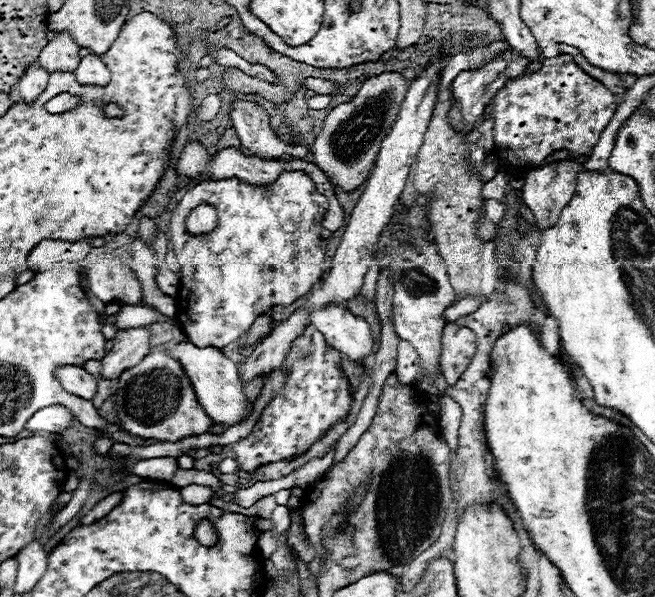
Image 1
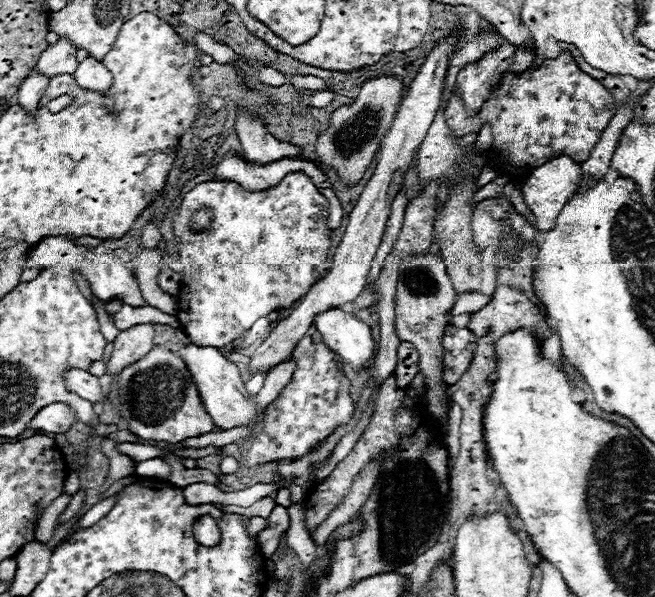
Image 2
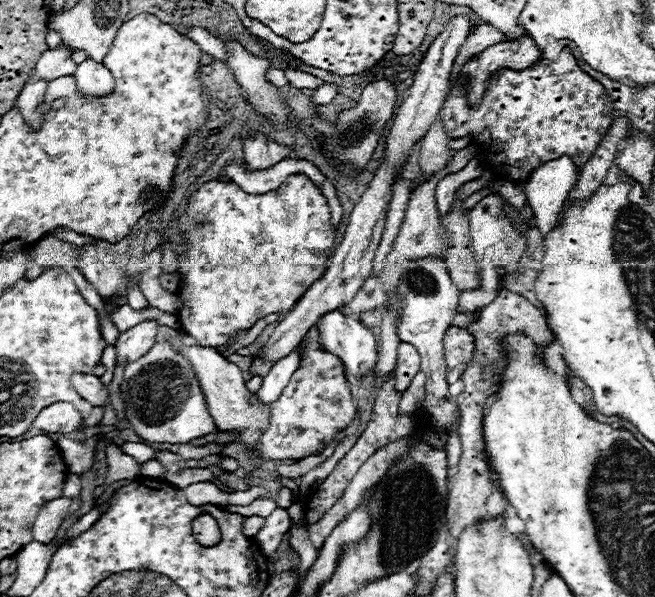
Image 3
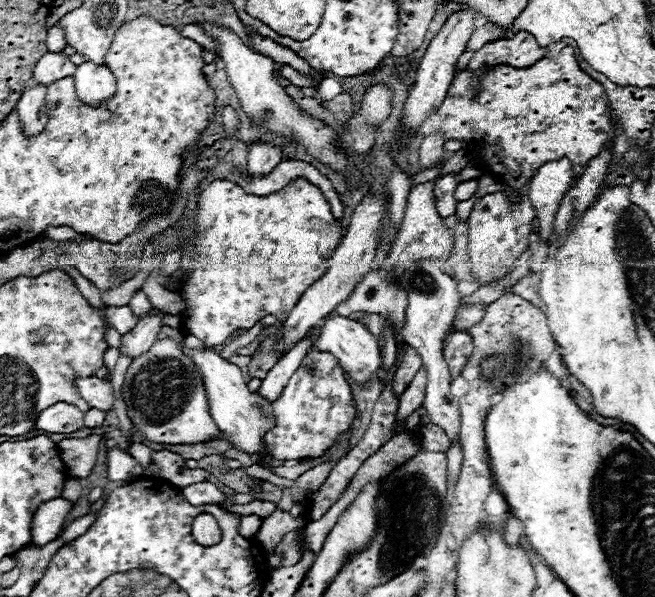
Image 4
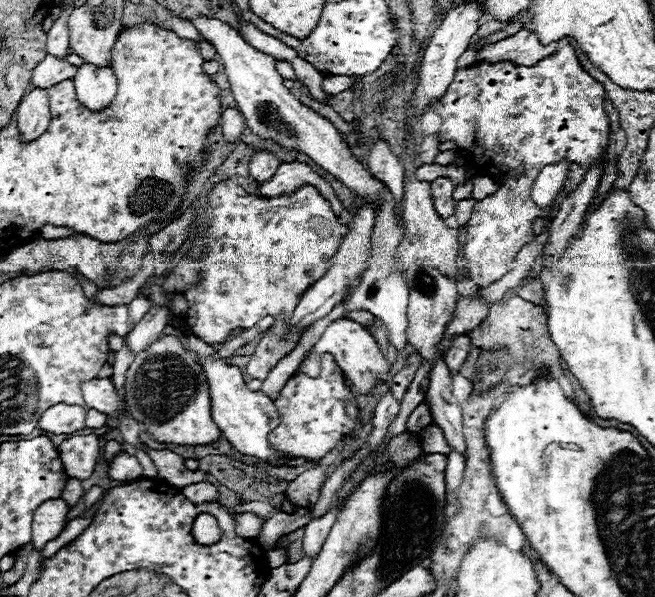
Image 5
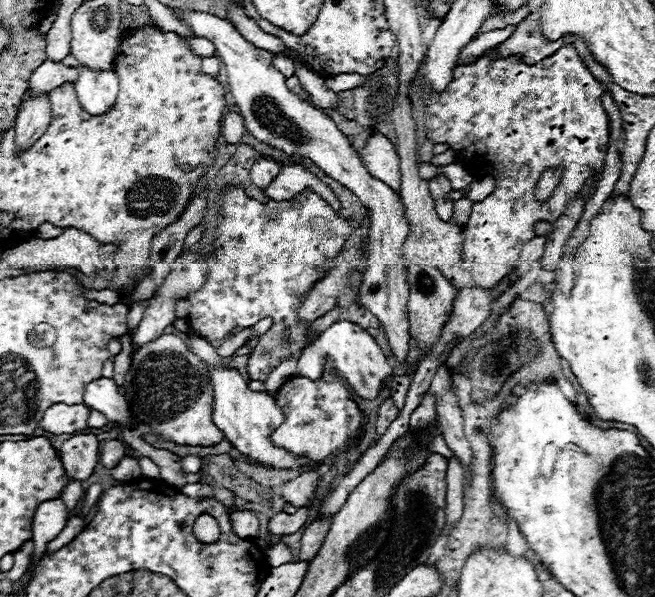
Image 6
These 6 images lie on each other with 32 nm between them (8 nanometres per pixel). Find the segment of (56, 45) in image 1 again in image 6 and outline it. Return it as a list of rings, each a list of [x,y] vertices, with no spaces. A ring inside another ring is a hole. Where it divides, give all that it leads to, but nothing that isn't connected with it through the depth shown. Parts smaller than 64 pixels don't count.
[[[46,60],[36,68],[36,72],[30,76],[30,94],[50,94],[58,86],[66,82],[76,82],[78,80],[78,68],[64,66],[62,62],[50,62]]]

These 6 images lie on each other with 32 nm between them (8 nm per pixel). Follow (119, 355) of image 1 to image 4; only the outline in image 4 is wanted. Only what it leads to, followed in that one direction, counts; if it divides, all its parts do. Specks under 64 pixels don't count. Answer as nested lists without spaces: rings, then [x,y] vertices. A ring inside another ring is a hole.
[[[158,312],[158,314],[152,314],[152,316],[144,316],[128,334],[122,336],[122,352],[126,352],[128,356],[136,358],[140,356],[142,352],[146,352],[154,342],[156,342],[156,336],[160,332],[160,328],[164,326],[162,324],[162,316],[166,312]]]

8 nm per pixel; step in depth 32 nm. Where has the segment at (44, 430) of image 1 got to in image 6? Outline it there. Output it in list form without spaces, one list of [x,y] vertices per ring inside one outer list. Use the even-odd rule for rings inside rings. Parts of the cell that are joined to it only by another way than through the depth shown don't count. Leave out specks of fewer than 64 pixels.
[[[58,402],[44,412],[44,420],[40,420],[40,428],[52,434],[72,434],[88,428],[90,410],[86,404],[64,404]]]

